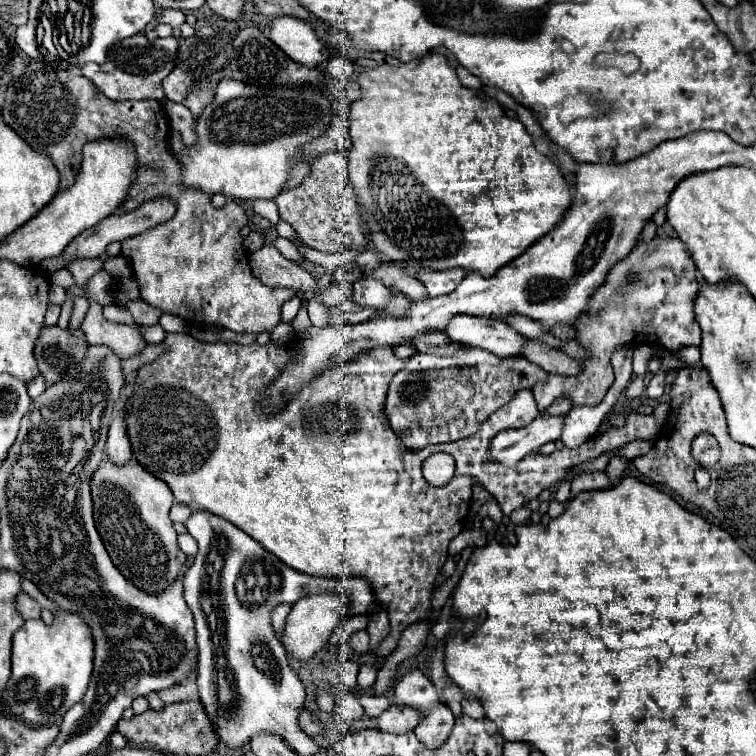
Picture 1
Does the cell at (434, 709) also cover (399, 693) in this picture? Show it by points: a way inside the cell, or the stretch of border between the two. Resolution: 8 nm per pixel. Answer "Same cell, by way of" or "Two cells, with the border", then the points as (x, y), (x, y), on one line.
Same cell, by way of (417, 699)

